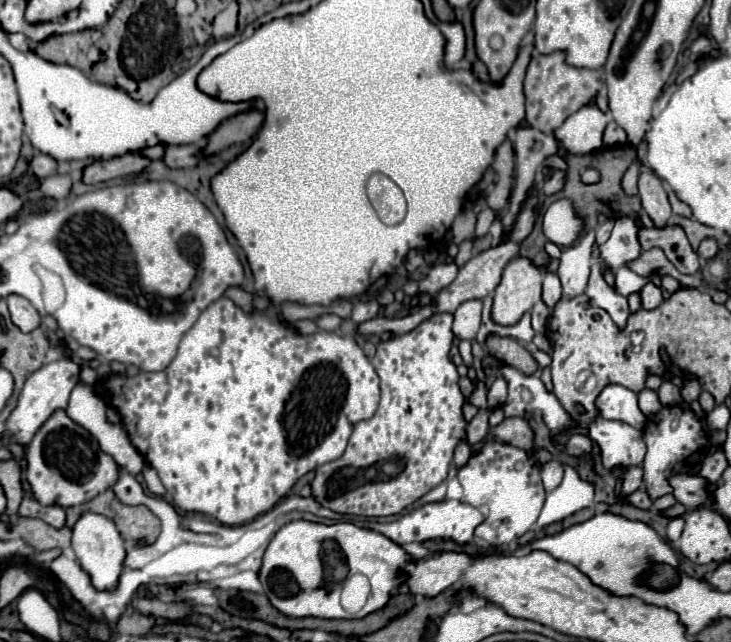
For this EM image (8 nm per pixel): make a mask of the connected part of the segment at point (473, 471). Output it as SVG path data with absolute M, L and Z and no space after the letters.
M488 439L484 449L478 455L472 455L470 461L458 471L458 479L464 487L464 495L460 499L462 503L472 507L488 507L486 521L476 529L476 537L488 541L502 552L536 523L546 499L540 469L534 457L528 451L506 445L498 439Z

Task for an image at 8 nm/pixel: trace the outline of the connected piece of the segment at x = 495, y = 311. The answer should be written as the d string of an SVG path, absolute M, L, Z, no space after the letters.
M512 259L502 273L502 281L492 297L492 321L498 325L514 325L532 309L542 295L542 273L530 259Z

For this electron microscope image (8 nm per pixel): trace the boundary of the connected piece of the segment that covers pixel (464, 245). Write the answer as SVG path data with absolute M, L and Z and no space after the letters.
M466 239L466 241L462 241L458 247L460 247L460 251L458 251L458 255L456 255L456 263L458 263L458 267L462 267L462 265L472 257L472 241Z

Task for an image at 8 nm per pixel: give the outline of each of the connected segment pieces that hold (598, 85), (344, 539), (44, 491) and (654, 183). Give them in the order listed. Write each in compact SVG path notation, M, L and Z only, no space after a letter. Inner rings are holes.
M554 51L550 55L534 55L528 69L526 69L526 79L524 79L524 97L526 97L526 121L530 127L540 129L542 133L552 133L558 129L566 117L570 117L574 111L584 107L590 99L596 97L596 93L602 89L602 73L596 69L580 69L580 67L570 67L566 61L564 51Z
M290 521L270 541L260 581L270 603L288 617L322 617L322 619L358 619L382 609L392 595L408 579L408 569L414 567L414 557L398 543L390 543L386 535L360 529L352 523L322 525L310 521ZM354 573L370 579L372 591L366 607L350 615L340 605L340 583Z
M58 409L26 447L26 479L40 505L68 509L88 503L94 495L110 489L118 481L118 465L110 455L100 451L96 439L82 425L74 423L64 409Z
M640 167L638 189L640 189L642 207L648 213L648 217L652 219L654 227L658 227L658 229L666 227L668 219L672 215L668 195L666 195L666 191L662 187L662 181L648 167Z

